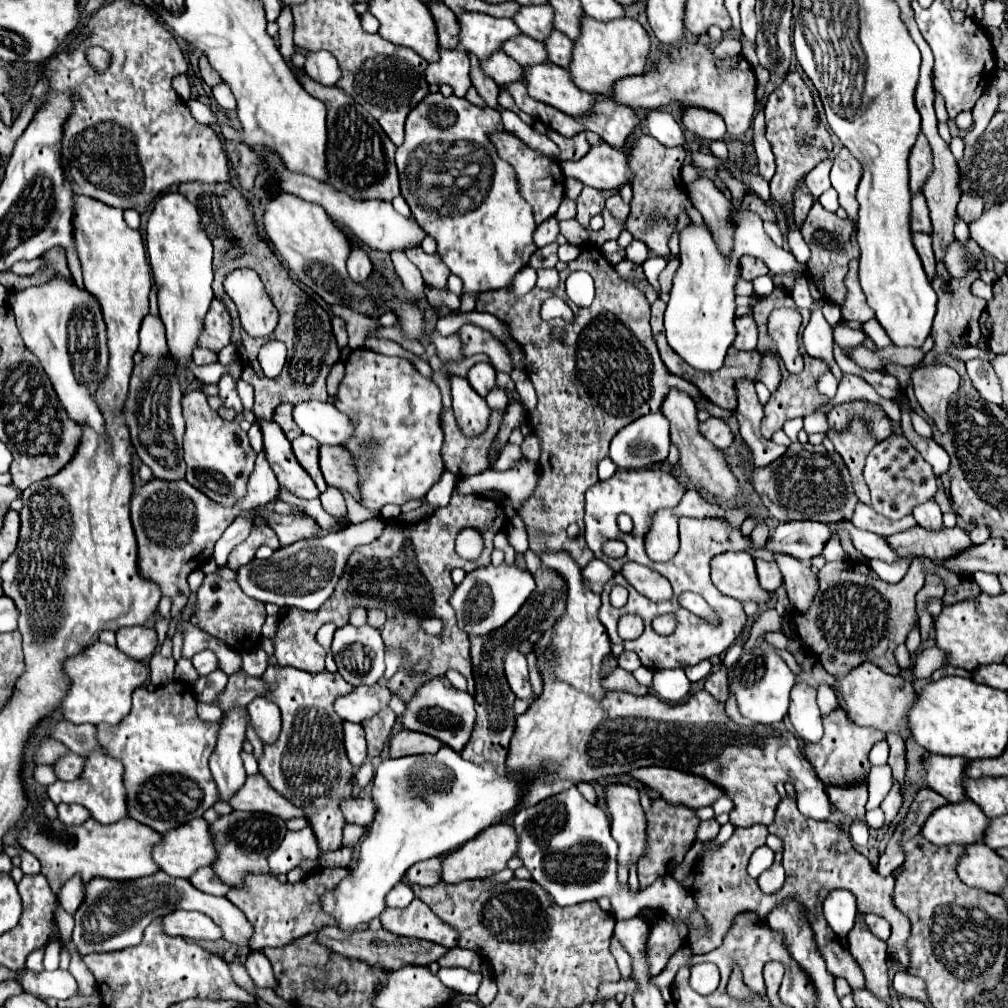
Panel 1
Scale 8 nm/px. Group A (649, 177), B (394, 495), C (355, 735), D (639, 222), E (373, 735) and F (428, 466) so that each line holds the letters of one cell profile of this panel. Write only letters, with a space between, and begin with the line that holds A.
A D
B F
C
E

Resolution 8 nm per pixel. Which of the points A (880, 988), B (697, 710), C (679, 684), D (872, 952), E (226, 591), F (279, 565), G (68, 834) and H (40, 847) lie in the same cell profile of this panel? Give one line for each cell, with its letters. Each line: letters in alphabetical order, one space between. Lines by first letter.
A D
B
C
E
F
G H

